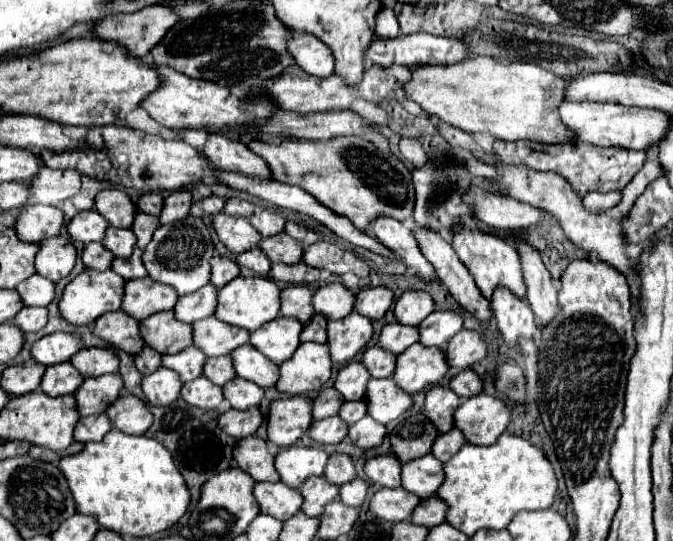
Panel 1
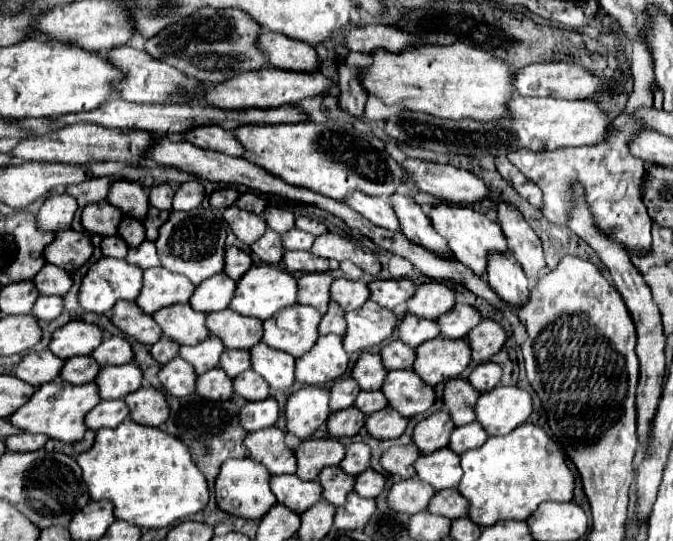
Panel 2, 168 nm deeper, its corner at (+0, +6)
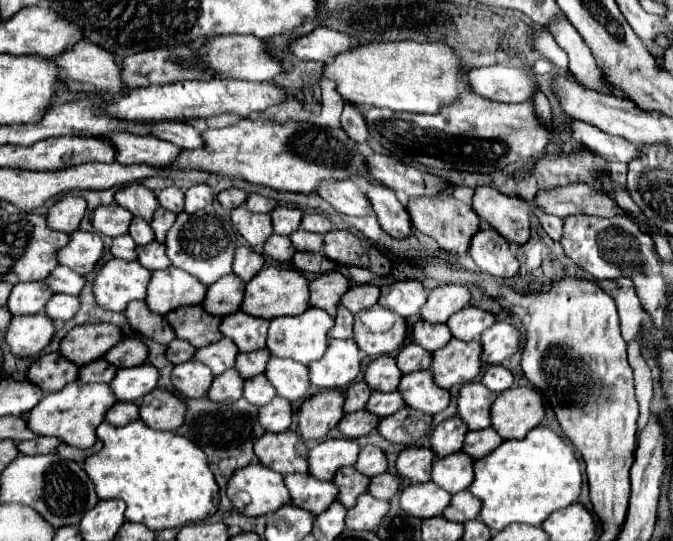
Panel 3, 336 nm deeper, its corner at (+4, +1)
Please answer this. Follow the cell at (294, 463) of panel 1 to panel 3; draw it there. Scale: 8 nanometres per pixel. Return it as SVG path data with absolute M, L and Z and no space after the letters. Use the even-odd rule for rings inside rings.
M326 439L308 453L310 473L322 481L332 481L340 467L356 463L360 449L362 447L350 439Z

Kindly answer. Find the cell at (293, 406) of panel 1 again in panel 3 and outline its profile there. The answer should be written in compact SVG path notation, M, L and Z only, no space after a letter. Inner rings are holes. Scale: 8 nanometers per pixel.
M322 389L304 401L298 411L298 433L302 439L324 439L344 417L344 399L340 389Z

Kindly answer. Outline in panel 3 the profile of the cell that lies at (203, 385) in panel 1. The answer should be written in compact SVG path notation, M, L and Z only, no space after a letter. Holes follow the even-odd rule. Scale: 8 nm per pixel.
M228 369L226 373L218 375L210 387L208 397L216 403L234 403L242 397L244 379L238 369Z

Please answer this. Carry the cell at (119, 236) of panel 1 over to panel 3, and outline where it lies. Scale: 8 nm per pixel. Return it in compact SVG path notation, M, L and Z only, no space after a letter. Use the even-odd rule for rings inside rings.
M134 217L134 221L130 223L130 235L134 237L134 241L138 245L148 245L148 243L154 241L152 227L144 219L140 219L140 217Z

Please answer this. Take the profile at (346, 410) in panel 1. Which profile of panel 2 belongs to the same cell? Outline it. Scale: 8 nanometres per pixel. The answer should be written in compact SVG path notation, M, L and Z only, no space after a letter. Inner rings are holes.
M360 392L354 404L362 414L372 414L376 412L376 408L386 408L386 398L382 396L382 392Z

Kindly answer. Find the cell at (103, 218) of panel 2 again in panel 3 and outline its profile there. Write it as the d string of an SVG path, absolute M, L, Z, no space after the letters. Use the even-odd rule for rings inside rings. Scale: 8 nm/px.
M116 203L102 205L92 213L92 225L98 233L108 237L120 237L128 233L128 225L132 221L132 213Z

